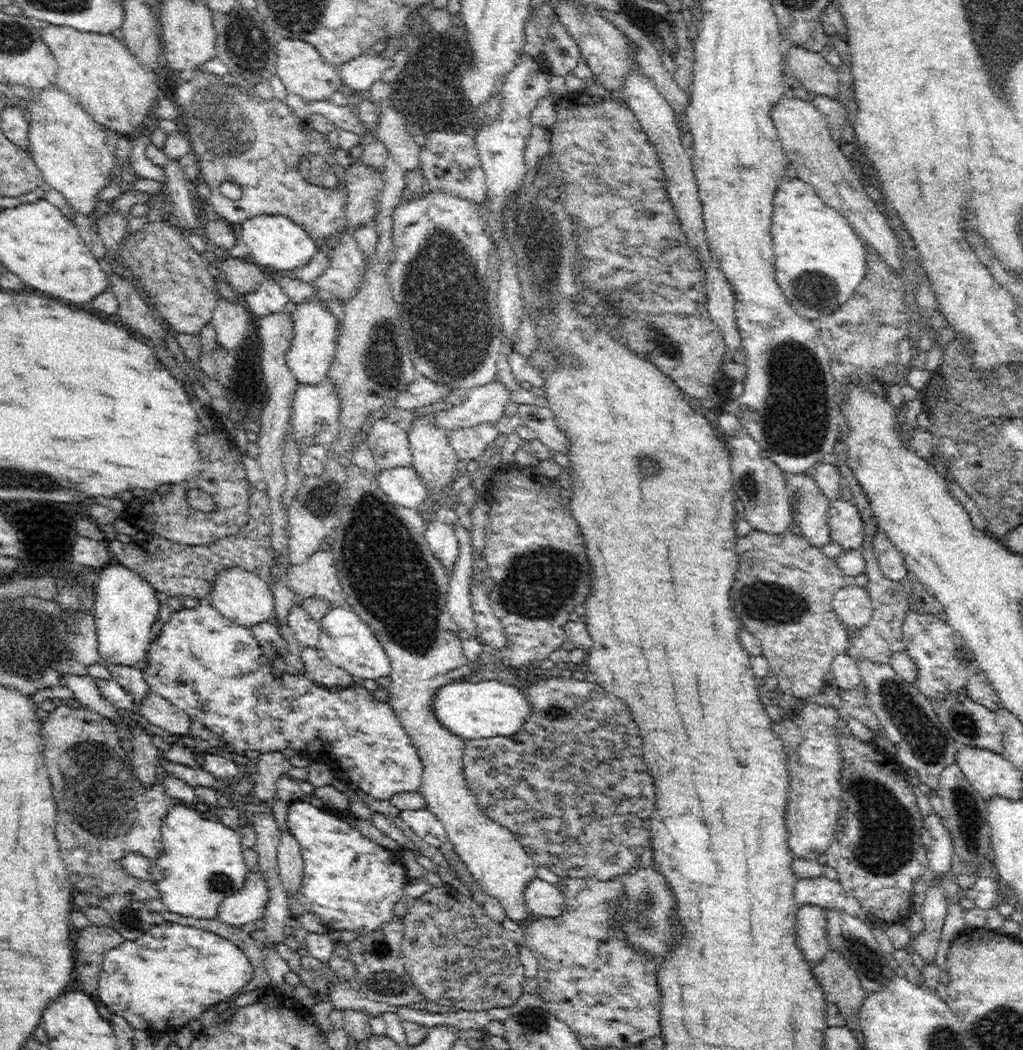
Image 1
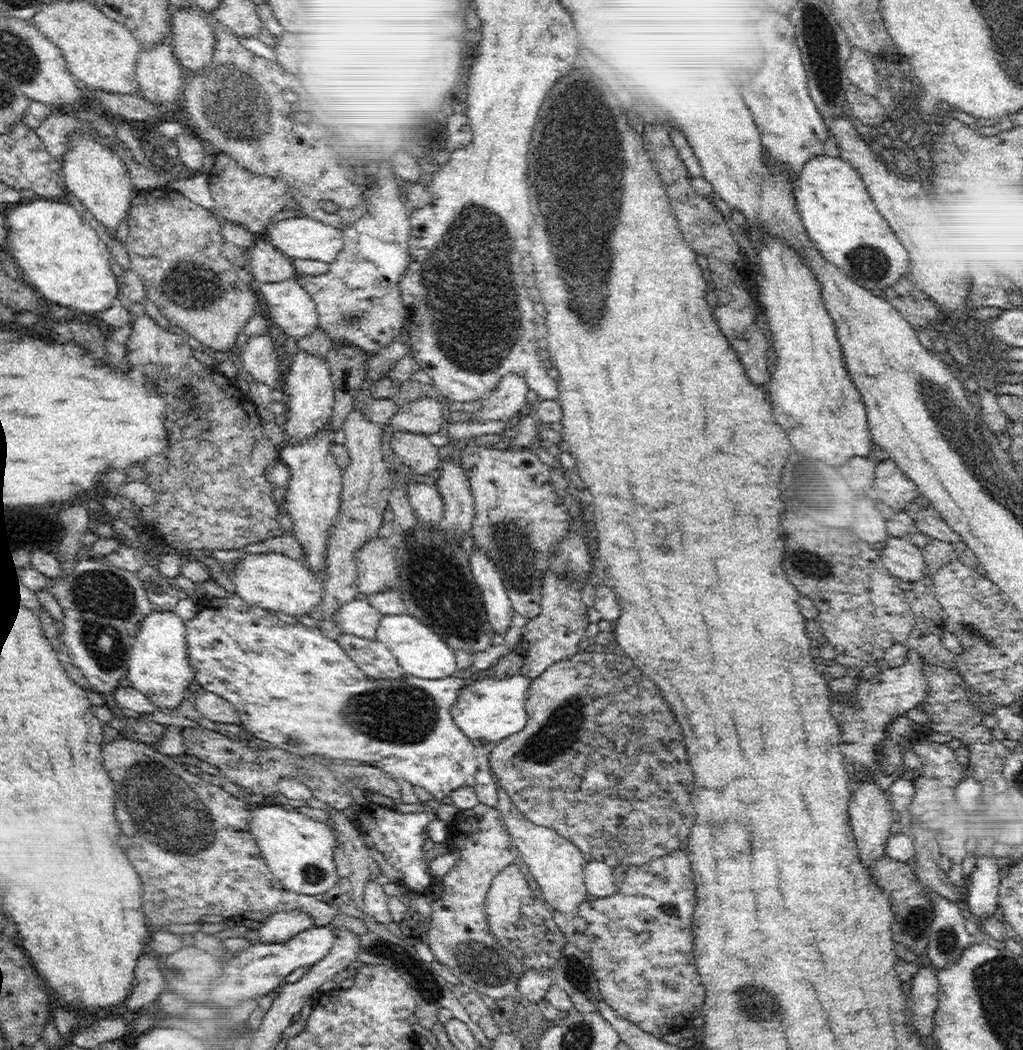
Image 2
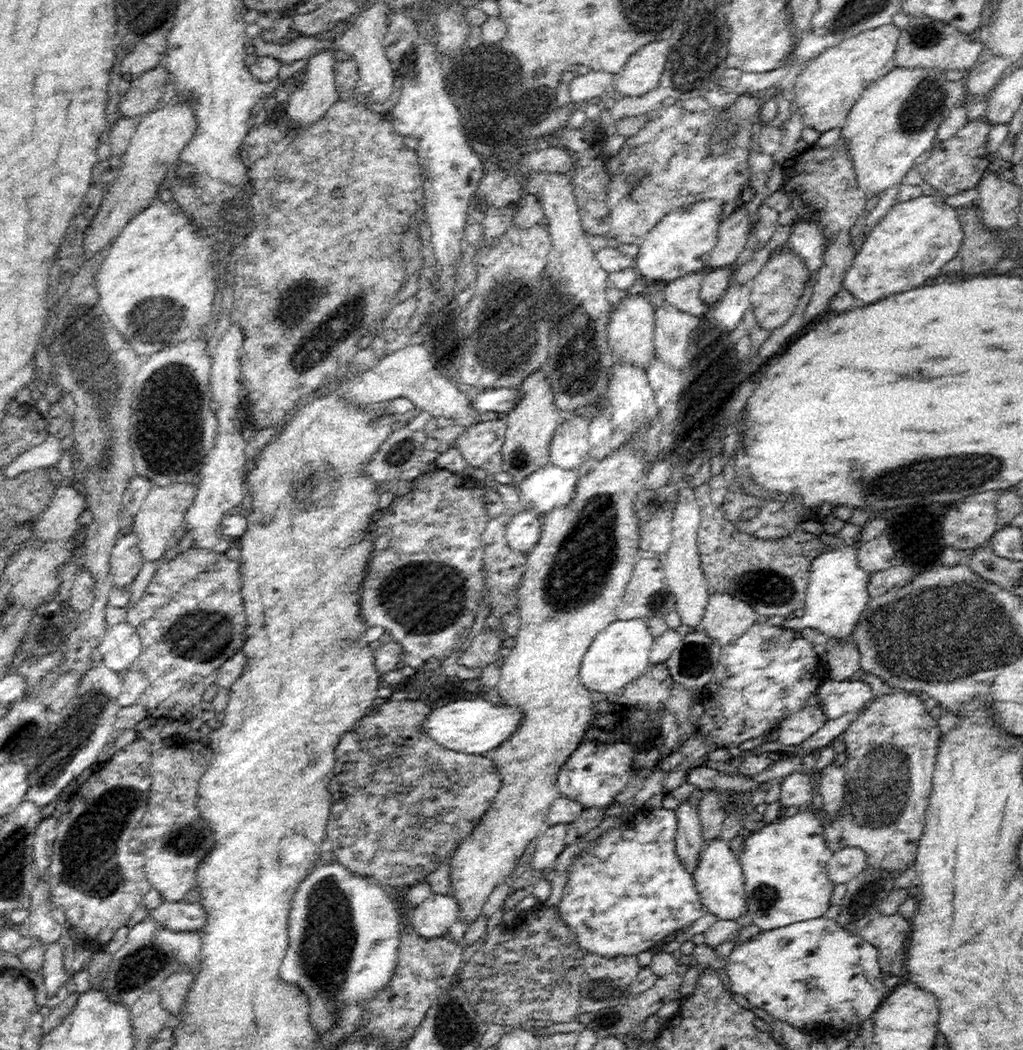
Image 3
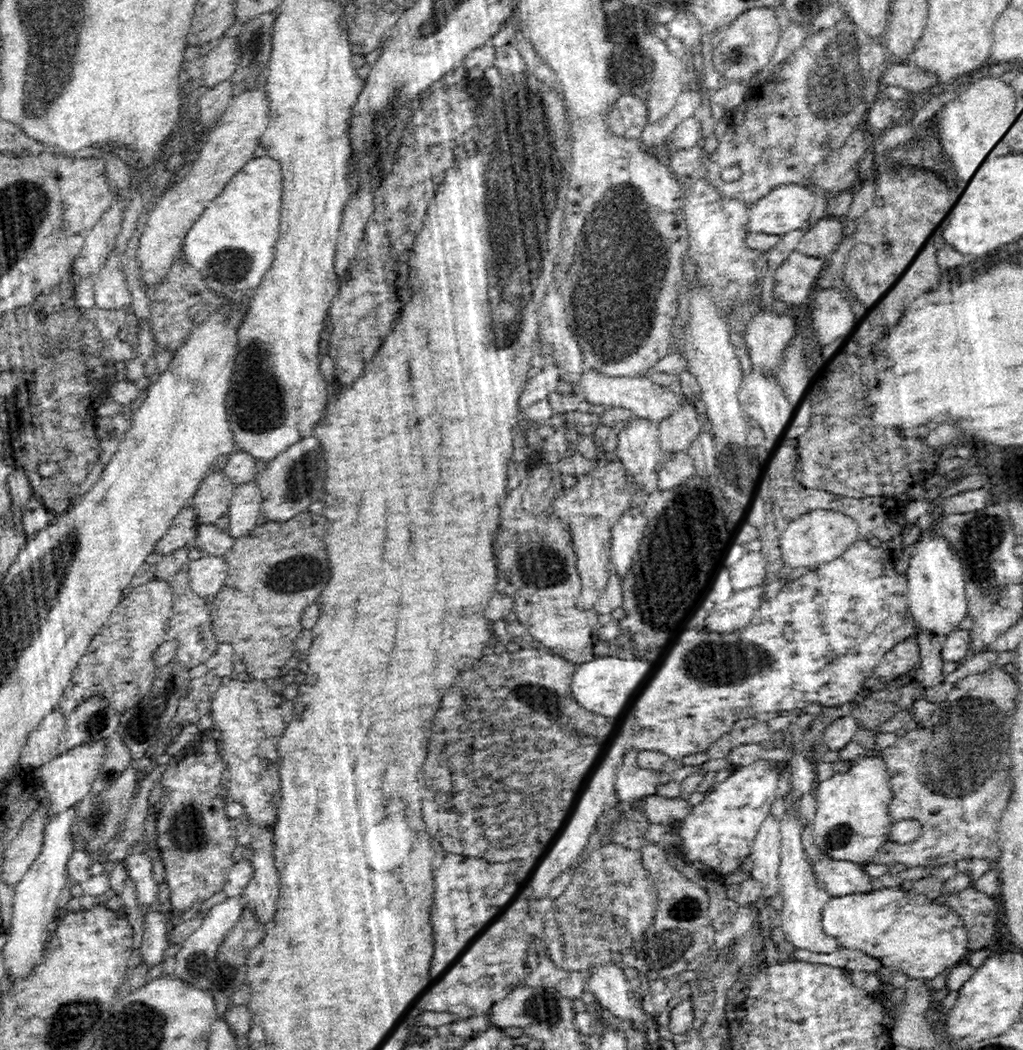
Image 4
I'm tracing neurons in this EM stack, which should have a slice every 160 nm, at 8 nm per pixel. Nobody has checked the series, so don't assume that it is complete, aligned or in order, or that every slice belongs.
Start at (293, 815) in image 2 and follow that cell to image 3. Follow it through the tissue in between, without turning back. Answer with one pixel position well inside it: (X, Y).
(783, 865)

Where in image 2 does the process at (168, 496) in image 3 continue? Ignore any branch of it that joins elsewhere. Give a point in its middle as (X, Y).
(870, 528)

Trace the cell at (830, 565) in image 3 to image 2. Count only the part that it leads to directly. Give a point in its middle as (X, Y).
(158, 671)

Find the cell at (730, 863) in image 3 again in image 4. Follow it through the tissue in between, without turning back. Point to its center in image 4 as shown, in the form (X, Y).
(837, 878)

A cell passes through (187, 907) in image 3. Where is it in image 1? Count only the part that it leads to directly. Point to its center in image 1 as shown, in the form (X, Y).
(821, 890)

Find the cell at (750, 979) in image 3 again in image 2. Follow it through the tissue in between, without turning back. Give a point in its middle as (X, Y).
(256, 973)

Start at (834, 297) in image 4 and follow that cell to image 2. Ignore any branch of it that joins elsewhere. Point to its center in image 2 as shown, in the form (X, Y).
(259, 356)

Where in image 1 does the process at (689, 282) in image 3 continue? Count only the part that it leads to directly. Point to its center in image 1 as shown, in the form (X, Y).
(269, 300)

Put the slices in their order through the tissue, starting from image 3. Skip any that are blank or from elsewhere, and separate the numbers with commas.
3, 1, 4, 2

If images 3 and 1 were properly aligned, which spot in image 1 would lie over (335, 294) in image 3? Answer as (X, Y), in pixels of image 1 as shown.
(623, 275)

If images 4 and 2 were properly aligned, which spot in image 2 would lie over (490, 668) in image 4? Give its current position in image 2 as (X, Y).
(621, 670)

